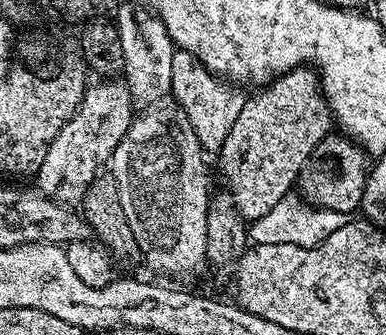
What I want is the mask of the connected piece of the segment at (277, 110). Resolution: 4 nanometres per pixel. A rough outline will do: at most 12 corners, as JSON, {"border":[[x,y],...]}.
{"border":[[313,68],[251,92],[220,150],[247,222],[291,196],[330,105]]}

